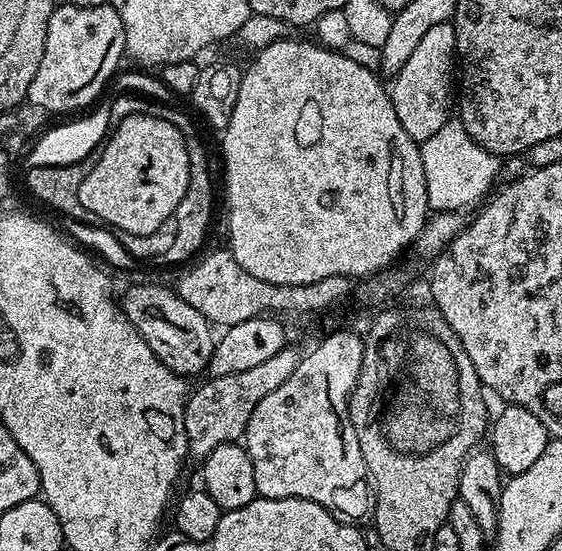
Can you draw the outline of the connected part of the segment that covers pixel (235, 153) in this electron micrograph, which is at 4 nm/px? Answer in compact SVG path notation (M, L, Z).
M284 39L282 41L269 43L269 47L258 50L258 52L252 56L255 58L252 59L251 66L249 66L248 69L244 68L242 70L243 78L241 79L241 87L237 91L237 107L233 107L233 115L229 119L226 129L222 130L221 133L221 137L223 137L223 165L227 168L227 233L231 236L229 248L231 249L234 258L237 259L237 263L239 263L249 275L264 280L265 283L269 284L311 284L320 282L321 279L328 278L329 275L345 275L354 279L374 277L376 273L386 270L388 266L392 264L390 261L393 260L402 249L410 250L412 246L414 246L420 231L423 229L423 225L426 224L429 218L425 167L422 166L420 142L411 138L408 131L405 131L404 127L401 125L401 120L397 117L397 113L394 111L394 103L391 101L391 94L388 86L386 84L383 86L382 83L379 82L380 74L376 72L376 70L361 67L361 63L353 63L353 59L349 59L346 52L329 49L326 45L320 45L314 40L311 40L312 42L291 40L292 39Z

